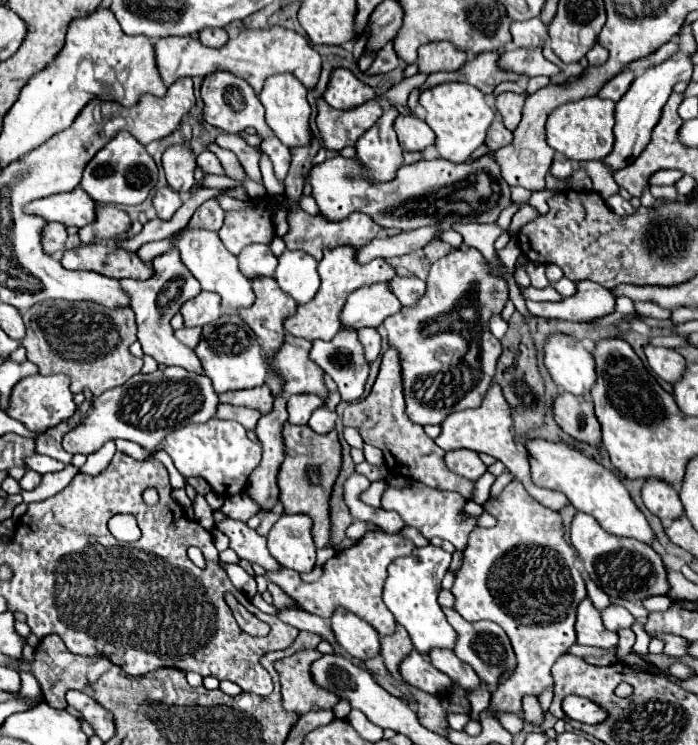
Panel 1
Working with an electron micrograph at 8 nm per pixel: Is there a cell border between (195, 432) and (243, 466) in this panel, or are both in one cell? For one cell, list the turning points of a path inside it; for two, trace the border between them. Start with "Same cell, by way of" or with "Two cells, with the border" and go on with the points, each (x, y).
Same cell, by way of (204, 436), (218, 465)

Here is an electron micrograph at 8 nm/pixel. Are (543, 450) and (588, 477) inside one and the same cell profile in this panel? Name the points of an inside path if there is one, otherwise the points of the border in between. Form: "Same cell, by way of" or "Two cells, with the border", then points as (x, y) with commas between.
Same cell, by way of (564, 471)

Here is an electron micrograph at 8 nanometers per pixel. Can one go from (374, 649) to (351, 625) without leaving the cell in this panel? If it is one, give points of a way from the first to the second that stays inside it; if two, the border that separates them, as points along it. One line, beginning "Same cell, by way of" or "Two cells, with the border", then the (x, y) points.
Same cell, by way of (367, 633)

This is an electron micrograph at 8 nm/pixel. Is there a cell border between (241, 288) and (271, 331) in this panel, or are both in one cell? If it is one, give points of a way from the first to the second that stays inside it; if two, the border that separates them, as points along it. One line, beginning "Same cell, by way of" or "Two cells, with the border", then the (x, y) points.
Two cells, with the border (238, 313), (240, 309), (251, 307), (254, 304), (255, 295), (254, 290), (252, 289), (251, 280)

